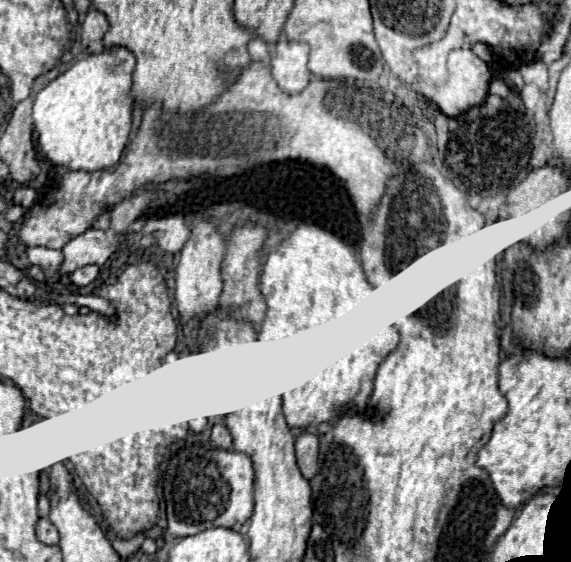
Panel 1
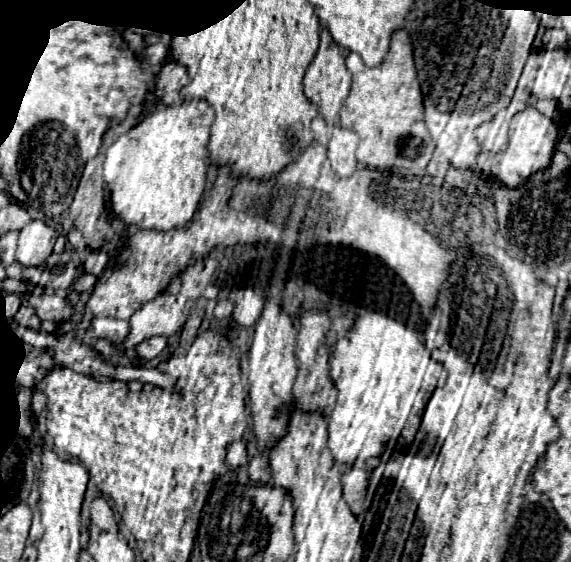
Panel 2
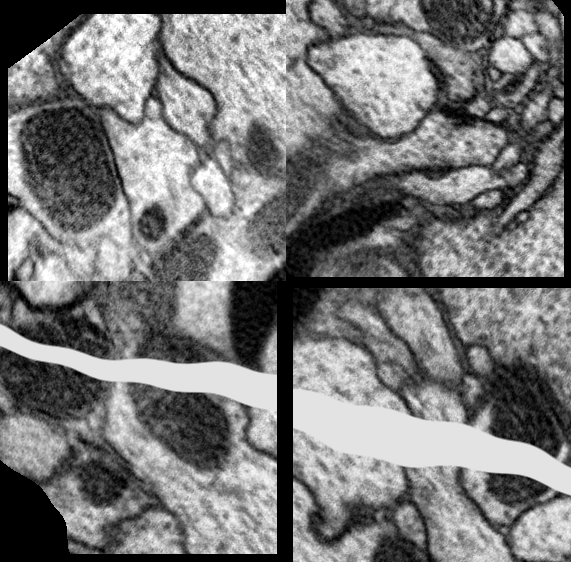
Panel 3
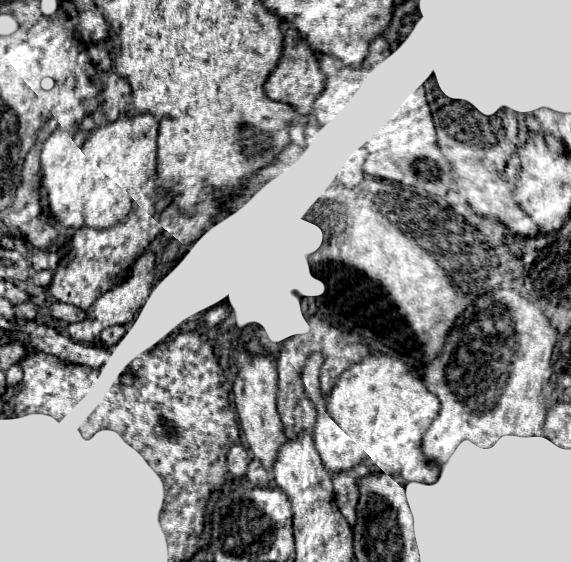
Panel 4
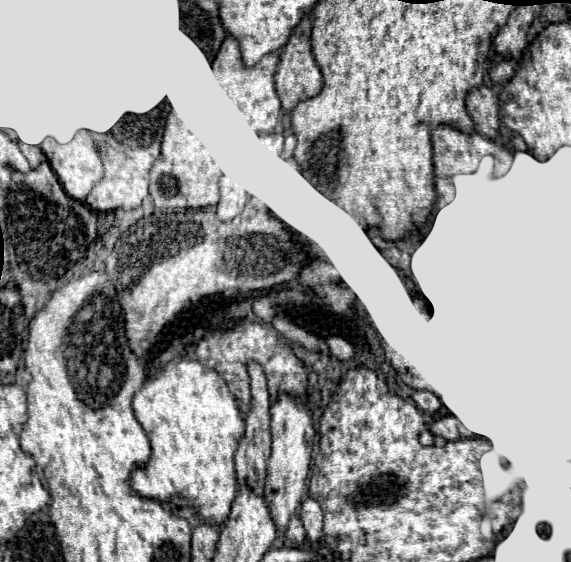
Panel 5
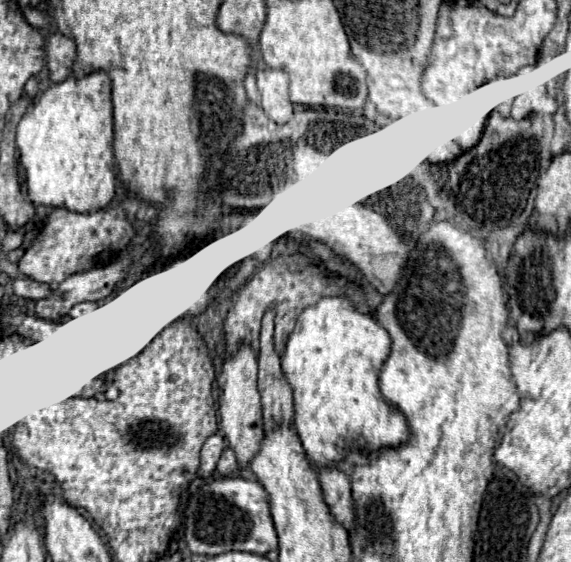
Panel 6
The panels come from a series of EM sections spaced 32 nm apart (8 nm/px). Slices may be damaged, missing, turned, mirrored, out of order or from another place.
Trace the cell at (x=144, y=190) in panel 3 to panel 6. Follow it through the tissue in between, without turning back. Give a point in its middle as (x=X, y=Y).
(x=305, y=37)

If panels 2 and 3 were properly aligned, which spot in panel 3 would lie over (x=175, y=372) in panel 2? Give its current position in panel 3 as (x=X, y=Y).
(x=480, y=234)

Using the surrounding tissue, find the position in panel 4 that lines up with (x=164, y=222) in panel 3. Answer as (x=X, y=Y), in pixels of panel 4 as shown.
(x=411, y=169)

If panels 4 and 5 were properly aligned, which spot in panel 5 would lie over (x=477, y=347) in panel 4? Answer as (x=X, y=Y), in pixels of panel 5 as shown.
(x=100, y=338)

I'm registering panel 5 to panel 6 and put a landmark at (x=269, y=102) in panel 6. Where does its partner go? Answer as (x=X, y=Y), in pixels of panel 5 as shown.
(x=238, y=200)

